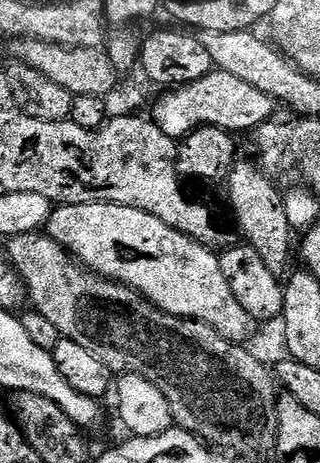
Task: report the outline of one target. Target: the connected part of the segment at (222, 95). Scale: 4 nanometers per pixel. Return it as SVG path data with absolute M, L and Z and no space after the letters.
M214 68L210 74L199 80L186 82L183 86L162 93L156 102L157 107L151 111L153 121L163 132L167 132L167 136L181 140L200 126L219 126L230 132L256 131L258 126L274 117L275 98L266 90L260 90L255 84L231 73L230 70Z

